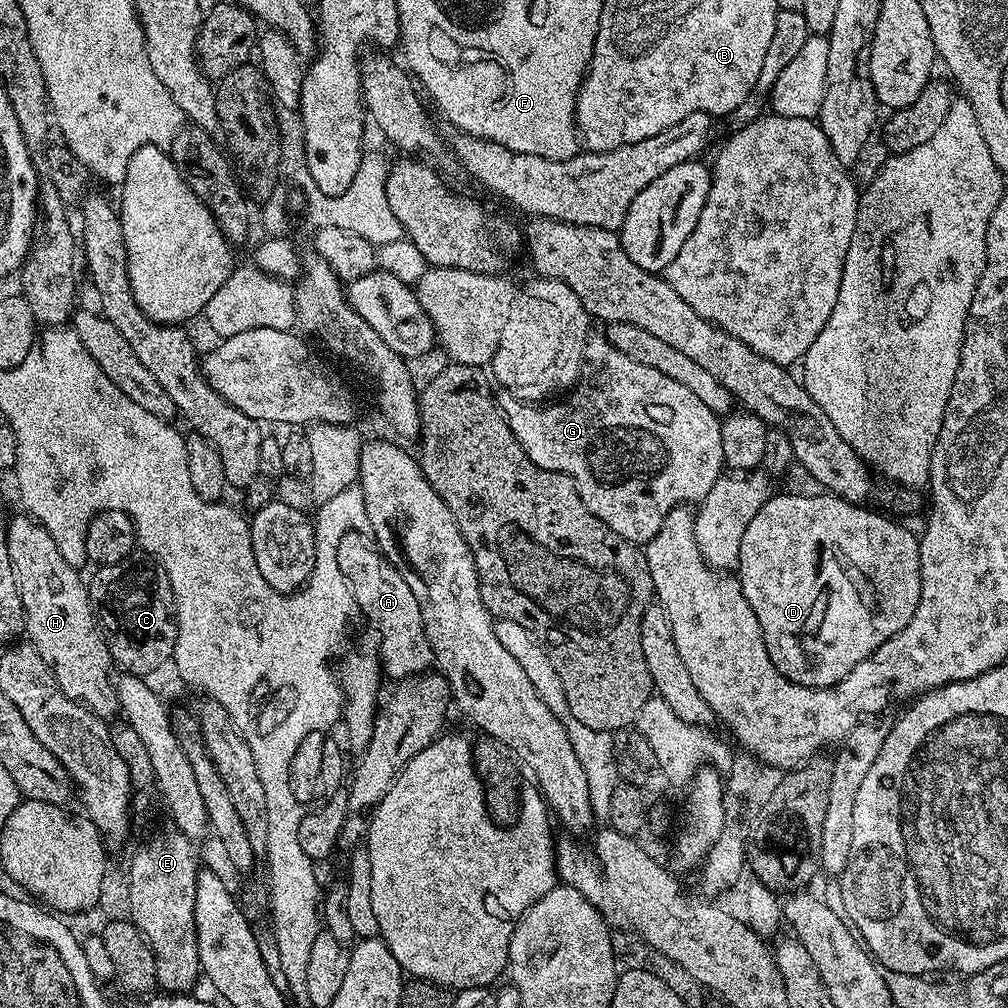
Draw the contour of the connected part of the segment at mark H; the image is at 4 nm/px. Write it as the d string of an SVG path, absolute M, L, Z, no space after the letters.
M20 514L20 517L9 519L6 530L10 566L16 576L16 589L24 607L23 631L28 632L27 639L38 650L38 654L52 669L58 686L64 689L67 696L75 698L79 704L85 704L95 716L117 715L120 703L116 695L116 685L112 668L114 661L110 650L104 646L104 636L96 627L96 615L92 613L88 599L87 587L80 584L81 573L62 558L58 546L54 546L54 538L50 538L50 530L42 526L32 516Z

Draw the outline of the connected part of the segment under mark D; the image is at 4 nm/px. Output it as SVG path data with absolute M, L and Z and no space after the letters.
M792 492L789 496L774 494L754 514L750 526L746 526L746 534L742 534L742 546L740 547L740 558L738 561L738 579L742 594L746 594L746 602L750 602L750 610L758 618L758 626L762 626L762 638L766 642L766 650L770 654L770 662L780 669L782 675L790 682L801 684L807 688L829 688L838 683L858 662L870 658L882 642L886 642L898 630L914 618L914 610L918 610L918 598L922 590L922 578L920 577L920 541L917 533L887 520L885 513L871 512L871 507L852 504L843 500L840 496L831 494L820 494L824 496L799 496Z

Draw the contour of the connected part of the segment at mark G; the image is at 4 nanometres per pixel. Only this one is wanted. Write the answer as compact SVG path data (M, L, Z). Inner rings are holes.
M589 335L585 342L584 361L580 367L579 379L567 393L568 400L562 401L561 404L552 402L547 406L541 406L539 403L524 403L509 394L502 396L498 400L500 411L504 413L514 438L518 438L522 450L530 458L530 462L534 462L534 466L538 466L542 470L554 470L571 478L582 502L590 510L590 514L594 514L599 520L606 522L606 526L610 526L610 530L614 530L614 534L626 538L631 544L647 545L648 541L654 538L654 534L658 534L658 530L663 526L666 514L670 514L670 510L681 506L699 505L700 501L706 498L706 494L710 494L710 486L714 486L714 482L725 471L722 430L720 429L721 417L712 412L710 406L706 406L706 402L701 402L698 394L686 390L686 386L682 386L682 382L674 382L674 378L662 374L662 370L654 370L654 366L644 366L642 362L634 362L634 358L622 354L622 350L618 350L608 341L607 335Z

